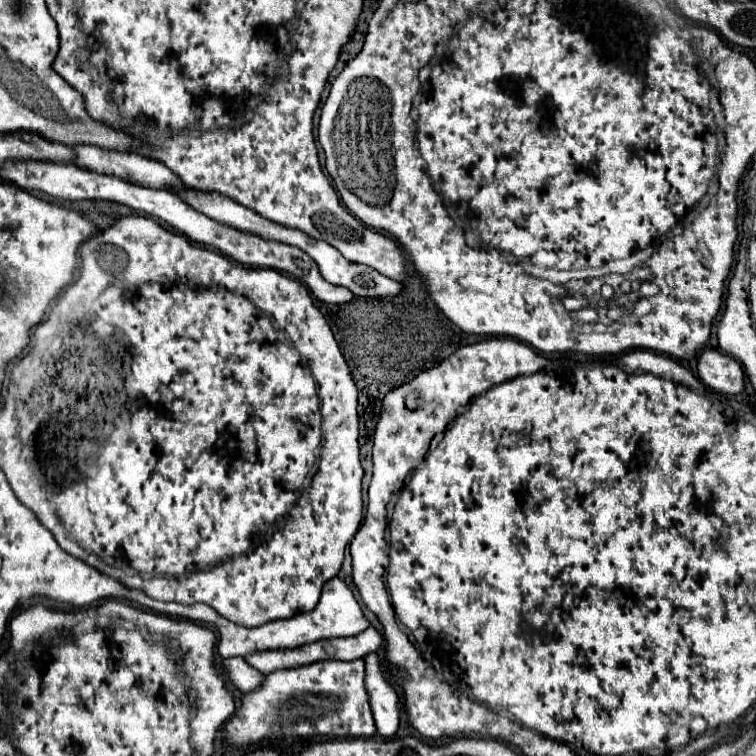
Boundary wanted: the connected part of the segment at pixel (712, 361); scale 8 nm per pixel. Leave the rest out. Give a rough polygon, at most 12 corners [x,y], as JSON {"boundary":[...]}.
{"boundary":[[715,349],[701,353],[701,381],[717,393],[745,387],[741,365]]}

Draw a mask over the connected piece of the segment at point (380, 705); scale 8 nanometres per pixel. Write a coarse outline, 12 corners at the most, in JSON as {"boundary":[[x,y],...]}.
{"boundary":[[377,653],[365,661],[365,687],[377,733],[393,737],[401,719],[397,691]]}

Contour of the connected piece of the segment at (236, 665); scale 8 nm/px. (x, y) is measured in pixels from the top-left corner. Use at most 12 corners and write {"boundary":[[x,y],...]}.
{"boundary":[[243,657],[223,661],[229,679],[243,693],[257,689],[265,675]]}

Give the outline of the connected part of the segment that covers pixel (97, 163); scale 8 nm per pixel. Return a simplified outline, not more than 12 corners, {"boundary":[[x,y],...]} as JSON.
{"boundary":[[75,147],[89,171],[133,185],[183,193],[191,189],[163,163],[135,153]]}

